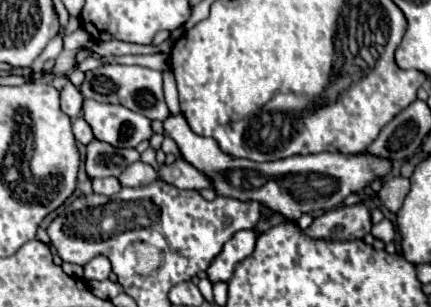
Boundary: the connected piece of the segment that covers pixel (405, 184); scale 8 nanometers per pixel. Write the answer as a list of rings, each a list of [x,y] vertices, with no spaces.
[[[398,176],[398,178],[390,178],[390,180],[386,180],[384,184],[382,184],[382,188],[380,188],[380,192],[378,192],[378,198],[380,198],[380,202],[390,210],[390,212],[398,212],[400,210],[400,206],[402,206],[402,198],[408,194],[408,190],[410,190],[410,180],[408,178],[402,178],[402,176]]]

